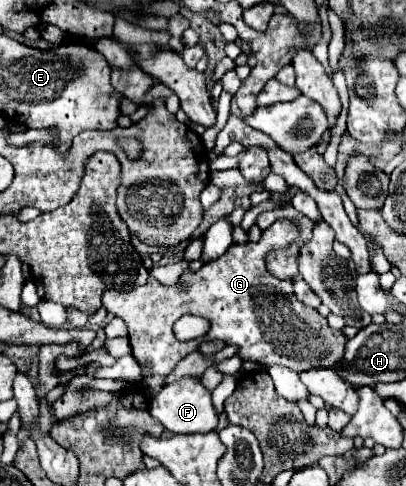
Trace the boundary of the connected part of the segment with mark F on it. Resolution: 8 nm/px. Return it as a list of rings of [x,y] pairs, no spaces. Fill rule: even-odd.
[[[184,377],[180,381],[174,381],[152,399],[150,403],[150,415],[154,415],[170,433],[176,435],[192,435],[192,433],[210,433],[218,427],[218,415],[212,405],[210,393],[204,389],[204,385],[198,379]]]

